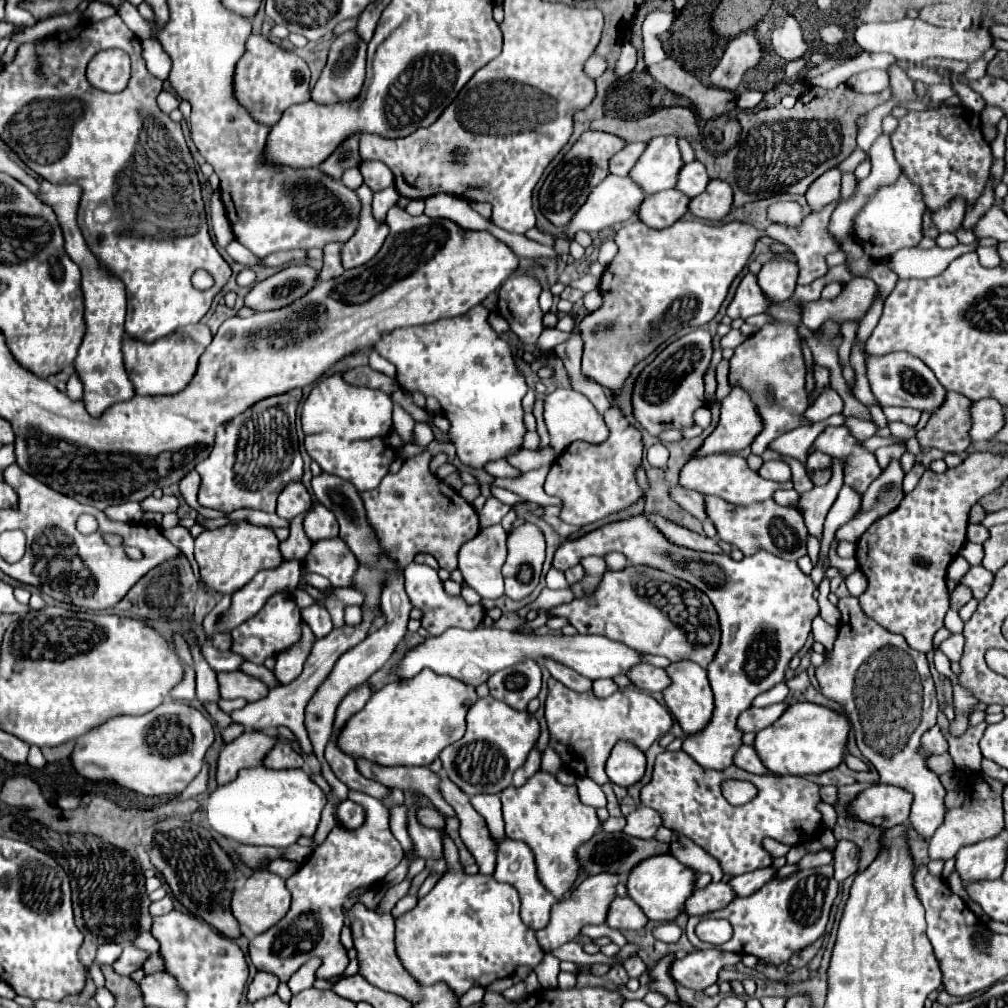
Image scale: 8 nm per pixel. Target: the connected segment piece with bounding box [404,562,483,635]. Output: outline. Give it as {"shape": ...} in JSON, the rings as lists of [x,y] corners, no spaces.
{"shape":[[[409,563],[409,567],[404,570],[404,577],[405,591],[411,599],[413,607],[425,613],[421,623],[429,631],[429,635],[441,635],[443,631],[447,631],[451,627],[475,629],[483,621],[483,607],[481,605],[467,605],[461,597],[449,597],[443,591],[443,583],[441,583],[437,571],[431,569],[429,565]]]}

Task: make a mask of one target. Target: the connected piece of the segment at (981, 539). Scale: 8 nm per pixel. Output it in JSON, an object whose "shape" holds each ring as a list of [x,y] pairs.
{"shape":[[[969,523],[967,527],[967,539],[973,543],[985,543],[989,539],[989,529],[983,527],[981,523]]]}

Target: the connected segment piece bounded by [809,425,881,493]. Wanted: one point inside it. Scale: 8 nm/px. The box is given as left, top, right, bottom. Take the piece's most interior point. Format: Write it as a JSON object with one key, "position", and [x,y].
{"position":[860,466]}

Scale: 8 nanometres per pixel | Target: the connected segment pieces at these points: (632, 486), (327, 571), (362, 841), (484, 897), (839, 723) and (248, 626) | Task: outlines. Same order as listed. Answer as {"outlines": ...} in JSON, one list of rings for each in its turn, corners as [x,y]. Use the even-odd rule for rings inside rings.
{"outlines":[[[[617,405],[605,411],[603,417],[611,429],[609,439],[597,447],[583,441],[569,445],[553,463],[545,481],[545,493],[563,499],[565,507],[561,511],[561,519],[571,525],[595,523],[607,515],[627,509],[629,505],[635,505],[637,499],[643,497],[643,489],[637,485],[635,477],[643,457],[641,431],[625,419]]],[[[339,537],[313,541],[311,551],[303,559],[305,573],[323,575],[335,587],[353,587],[353,575],[357,569],[359,561]]],[[[349,791],[349,799],[365,809],[365,823],[357,831],[349,831],[345,827],[333,827],[329,831],[327,839],[313,849],[305,865],[287,879],[287,889],[293,897],[289,913],[275,927],[251,939],[249,951],[253,965],[275,973],[281,981],[287,981],[315,955],[323,959],[323,967],[317,971],[319,979],[343,975],[349,959],[347,949],[339,941],[339,933],[345,921],[343,905],[347,895],[357,887],[379,885],[401,861],[401,845],[389,829],[389,813],[381,801],[361,791]]],[[[444,834],[444,856],[449,865],[447,873],[423,899],[419,899],[419,903],[411,911],[399,915],[395,921],[395,949],[405,971],[419,985],[445,983],[447,987],[451,987],[451,991],[457,991],[455,995],[463,995],[471,987],[489,987],[495,979],[513,975],[519,965],[537,967],[543,959],[543,951],[535,939],[535,931],[531,931],[531,927],[527,927],[519,917],[521,902],[518,891],[507,883],[495,881],[493,875],[465,875],[455,843]]],[[[795,703],[771,727],[757,733],[755,749],[765,767],[777,775],[811,775],[835,769],[845,753],[849,741],[851,721],[845,713],[833,711],[817,703]]],[[[277,593],[267,600],[261,611],[252,619],[231,631],[233,651],[243,655],[247,661],[261,665],[267,657],[277,655],[285,647],[291,647],[301,639],[301,613],[291,595]]]]}

